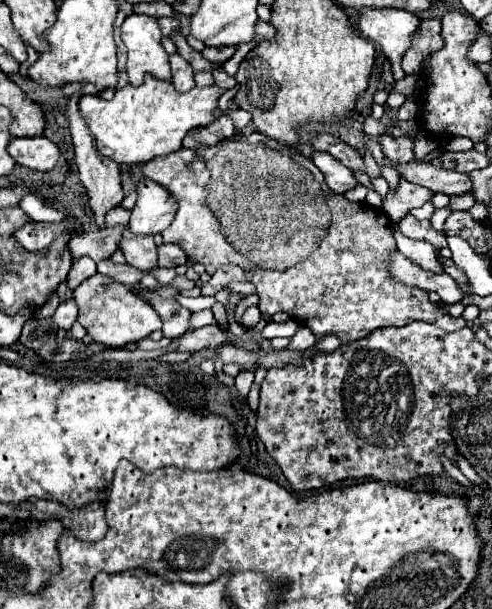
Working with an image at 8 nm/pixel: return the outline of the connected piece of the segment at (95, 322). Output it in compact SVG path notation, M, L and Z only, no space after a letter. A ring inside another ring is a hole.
M93 275L85 279L73 293L73 299L79 307L77 321L85 327L87 335L105 347L125 347L137 343L143 337L149 337L153 331L161 329L161 319L155 309L139 299L127 285L121 285L105 275Z

